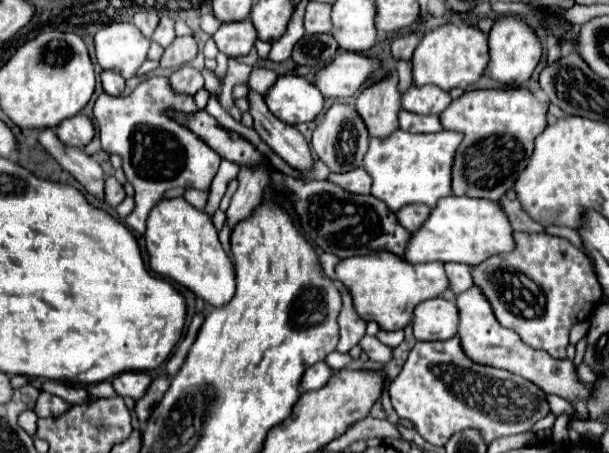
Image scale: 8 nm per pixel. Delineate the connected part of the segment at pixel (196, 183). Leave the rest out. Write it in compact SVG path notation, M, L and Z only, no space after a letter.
M152 76L140 82L130 96L110 96L102 92L94 104L102 150L108 154L118 154L122 158L126 180L134 186L136 206L124 218L124 222L130 230L136 230L140 234L144 234L146 230L146 216L150 208L164 196L166 190L176 186L206 190L222 160L188 126L182 126L176 118L168 118L168 110L196 114L198 106L194 102L194 96L174 92L166 76Z

